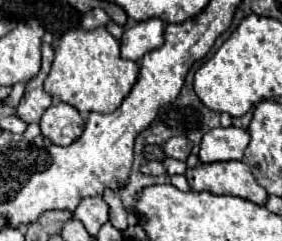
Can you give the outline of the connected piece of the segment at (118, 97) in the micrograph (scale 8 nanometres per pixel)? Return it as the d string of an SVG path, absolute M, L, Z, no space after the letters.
M100 26L96 30L76 28L68 30L60 38L52 70L44 82L44 90L80 112L106 114L116 110L120 102L130 94L138 74L138 64L120 56L120 42L106 30L106 26Z

